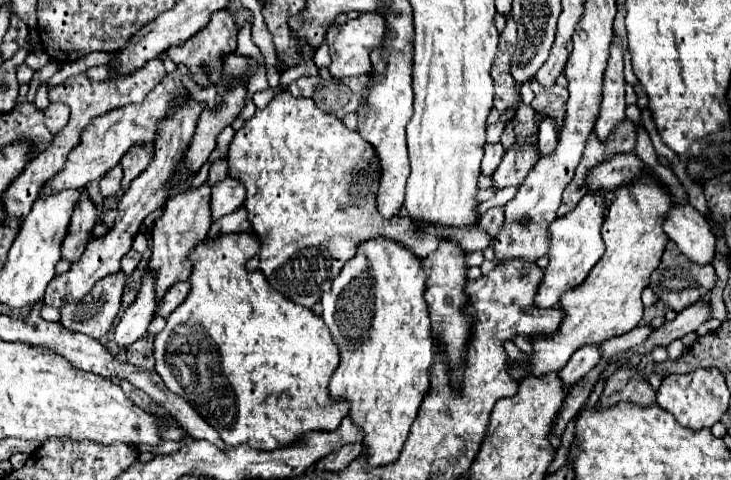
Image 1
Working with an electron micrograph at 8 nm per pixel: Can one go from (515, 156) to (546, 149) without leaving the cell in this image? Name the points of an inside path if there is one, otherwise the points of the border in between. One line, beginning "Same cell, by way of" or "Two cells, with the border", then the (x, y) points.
Two cells, with the border (541, 156), (540, 152), (538, 151), (538, 131), (540, 125), (547, 118)

